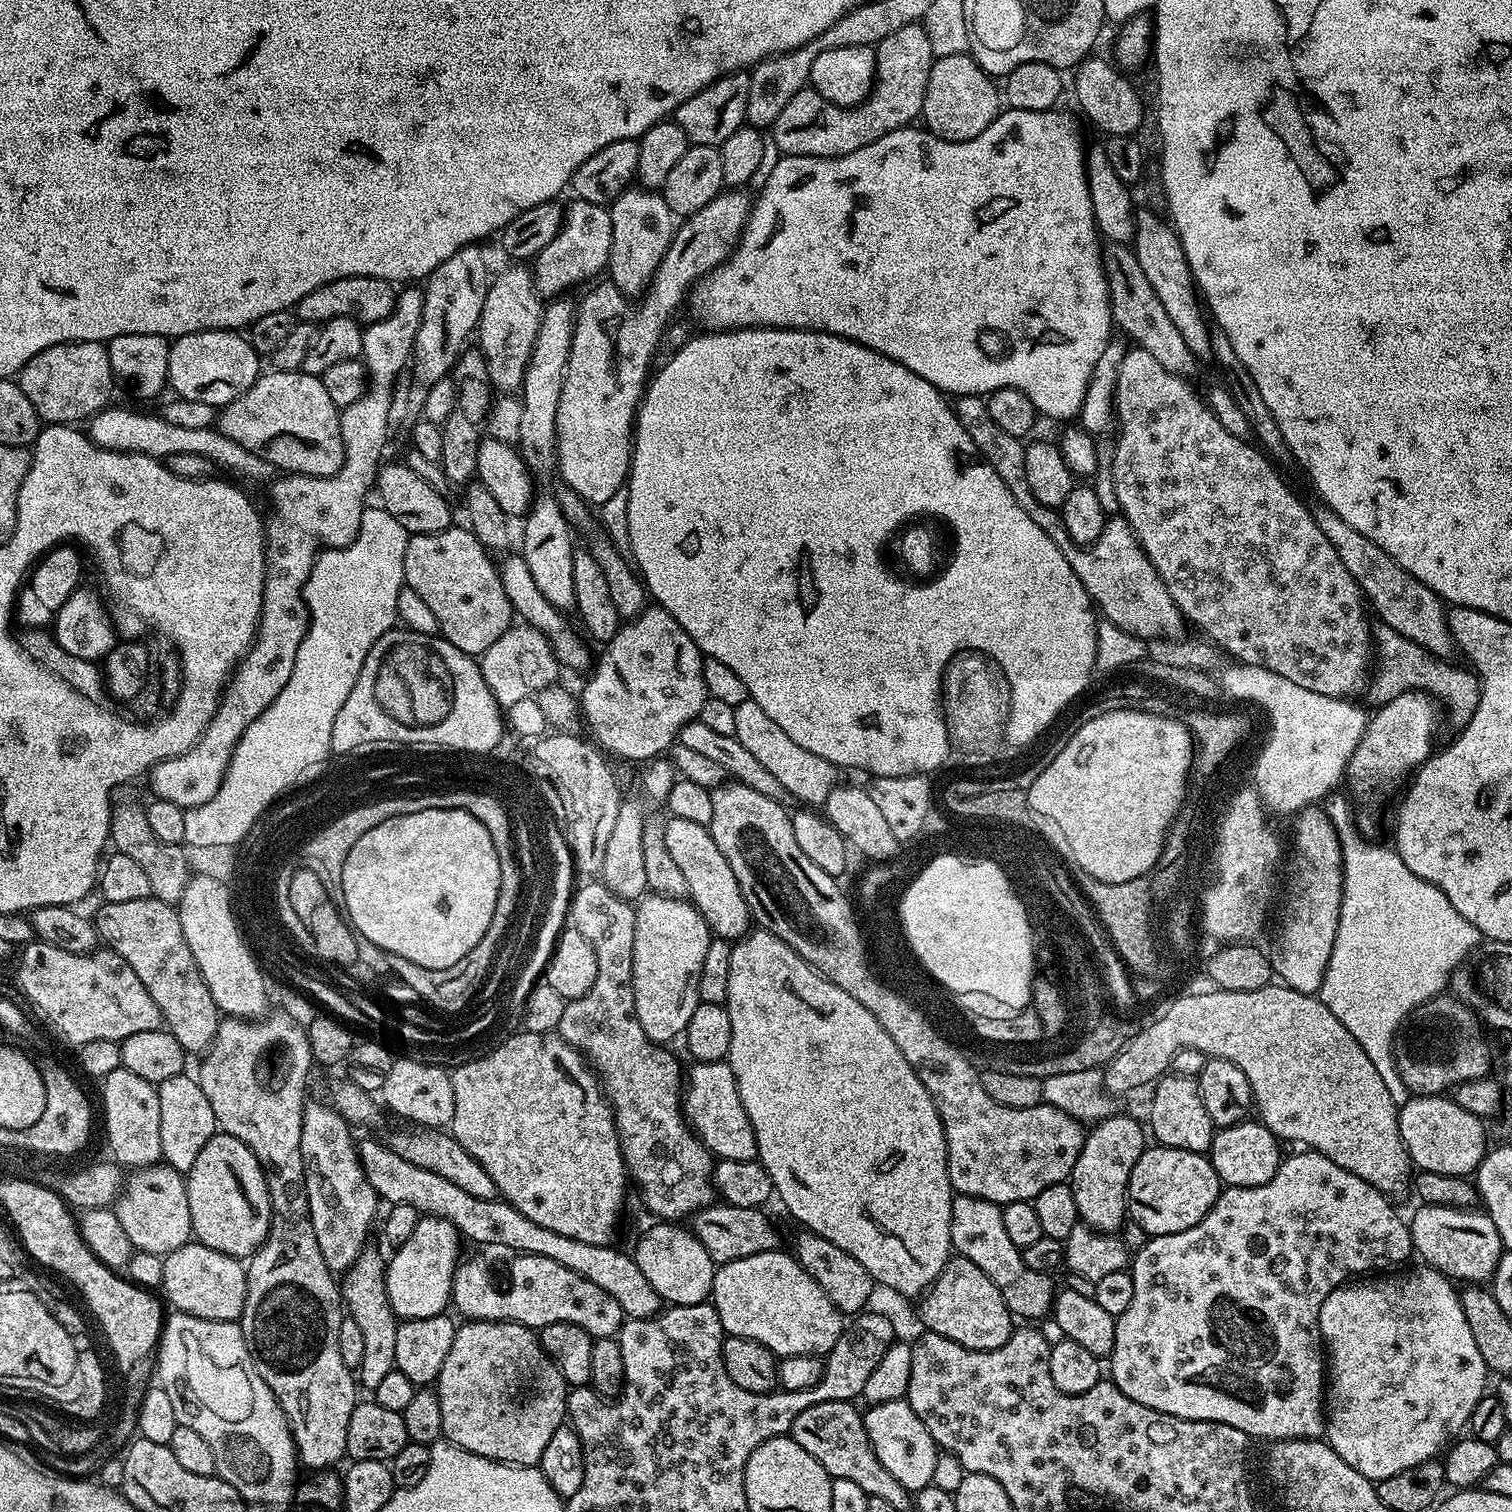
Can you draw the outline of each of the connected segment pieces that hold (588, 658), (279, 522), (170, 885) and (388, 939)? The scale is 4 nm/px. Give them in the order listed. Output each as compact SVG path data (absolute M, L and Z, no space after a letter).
M505 555L504 561L499 561L500 577L502 578L502 590L506 590L506 598L510 598L512 603L512 611L523 623L534 630L538 630L545 636L549 642L549 646L556 655L556 659L566 669L568 668L584 668L587 669L593 663L594 652L584 645L585 637L572 629L572 624L567 620L565 613L561 609L548 601L542 594L542 590L538 590L538 585L534 583L534 578L530 575L530 566L526 566L523 555L516 556Z
M408 286L396 297L394 310L386 318L367 325L362 338L362 363L370 383L366 390L350 407L340 414L342 438L344 439L344 465L338 474L333 476L297 476L281 475L275 481L276 493L272 496L272 517L266 520L266 539L264 549L268 565L264 579L264 601L260 615L260 627L256 633L256 642L249 648L245 656L236 665L229 681L220 693L220 705L216 708L214 718L206 726L206 730L198 738L198 742L186 754L175 756L169 760L158 762L152 768L151 795L158 800L174 802L185 810L202 806L202 802L210 802L214 794L218 794L218 786L224 781L228 763L236 744L242 738L246 726L258 718L282 694L282 686L290 682L290 670L294 670L294 658L298 658L298 646L308 629L308 607L304 601L304 587L310 578L310 570L316 557L324 548L344 548L354 538L358 538L362 526L362 514L366 507L364 499L376 487L376 474L385 459L384 447L388 444L388 419L392 416L392 387L396 384L396 375L412 360L412 347L416 344L418 328L422 326L422 308L424 293L419 287Z
M117 803L113 807L110 844L115 851L127 854L134 858L134 862L142 865L142 870L150 877L150 890L157 900L165 900L170 905L179 902L190 879L187 856L189 853L181 845L161 842L155 836L154 830L150 830L150 822L146 822L146 814L141 805Z
M433 808L423 811L419 818L405 818L404 820L391 820L384 828L375 828L368 836L365 836L364 841L356 843L353 854L346 854L343 860L348 864L346 870L342 870L342 894L346 898L346 910L352 919L352 925L364 935L367 943L378 946L382 950L386 950L390 955L401 955L402 958L409 959L412 963L417 963L418 966L429 967L430 970L442 970L448 966L454 965L460 958L464 958L469 954L470 950L474 950L474 946L481 942L482 936L486 934L487 927L490 926L491 919L494 917L495 903L498 901L498 890L500 889L500 871L498 870L498 854L494 850L494 842L490 842L490 834L486 834L486 826L482 826L482 822L478 822L478 818L474 818L474 814L466 814L466 810L434 810Z

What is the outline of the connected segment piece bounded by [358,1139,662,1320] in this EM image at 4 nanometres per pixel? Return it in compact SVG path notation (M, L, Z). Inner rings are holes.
M361 1139L358 1151L364 1173L381 1201L388 1200L389 1205L409 1204L421 1214L446 1218L446 1222L459 1229L465 1241L513 1248L511 1251L516 1254L554 1258L554 1262L562 1262L566 1270L574 1270L574 1274L582 1274L582 1278L594 1282L596 1286L602 1286L602 1290L606 1290L606 1294L610 1294L610 1298L614 1298L614 1302L622 1306L627 1319L650 1318L661 1311L661 1298L654 1286L650 1286L646 1274L638 1270L635 1259L629 1253L627 1256L626 1253L619 1252L616 1246L578 1242L574 1238L566 1238L566 1234L554 1234L554 1230L546 1230L546 1226L530 1222L526 1214L522 1214L503 1198L474 1198L474 1194L466 1194L462 1186L454 1186L454 1182L442 1178L442 1174L434 1174L434 1170L422 1170L422 1166L406 1162L406 1158L394 1154L387 1143Z

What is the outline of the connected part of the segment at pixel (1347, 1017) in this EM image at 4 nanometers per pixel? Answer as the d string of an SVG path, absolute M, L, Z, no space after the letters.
M1340 795L1327 797L1326 811L1342 850L1342 906L1334 950L1330 954L1318 995L1330 1014L1334 1014L1334 1018L1338 1018L1338 1022L1354 1034L1362 1050L1366 1050L1366 1058L1374 1062L1374 1070L1378 1070L1390 1098L1399 1106L1410 1099L1410 1093L1406 1082L1402 1082L1402 1074L1398 1074L1394 1058L1392 1047L1396 1045L1396 1033L1419 1004L1445 991L1456 969L1468 959L1468 953L1481 943L1482 937L1475 926L1466 922L1454 906L1450 906L1450 898L1446 898L1438 886L1418 878L1418 874L1414 874L1414 870L1410 870L1410 866L1406 866L1406 862L1402 862L1400 855L1391 847L1371 844L1358 827L1357 817L1352 817L1347 798Z

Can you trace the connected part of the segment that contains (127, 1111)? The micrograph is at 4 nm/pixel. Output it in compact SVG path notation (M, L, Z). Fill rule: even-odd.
M110 1070L102 1077L104 1084L104 1132L108 1135L108 1148L116 1164L128 1170L149 1168L162 1160L162 1118L158 1110L157 1085L130 1074L130 1070Z

